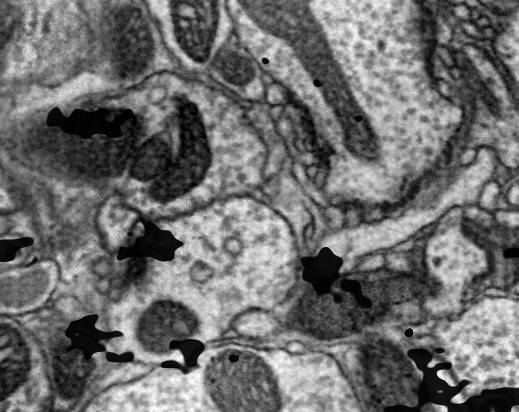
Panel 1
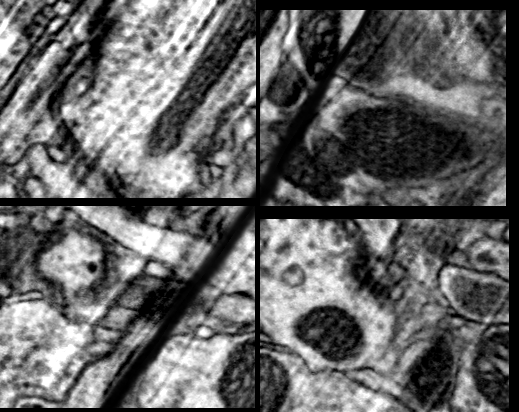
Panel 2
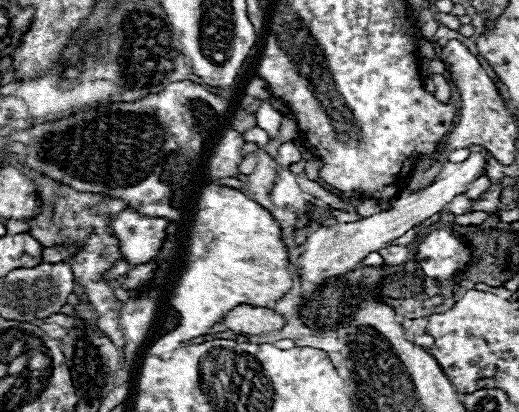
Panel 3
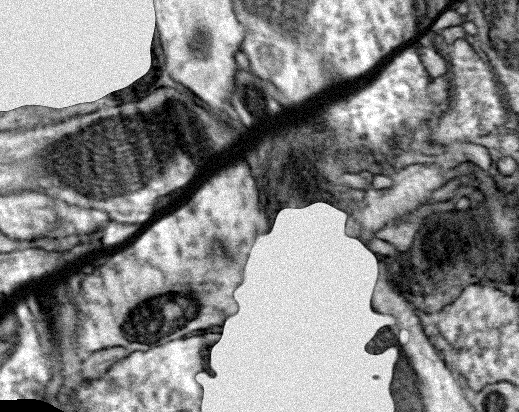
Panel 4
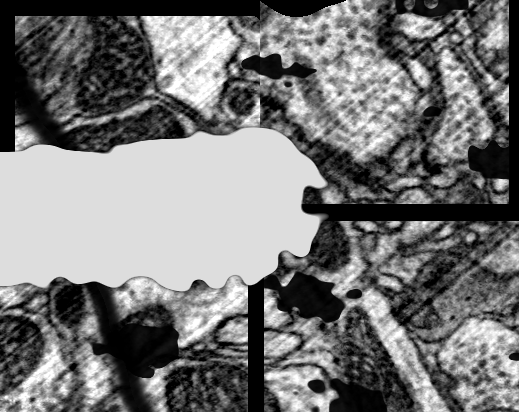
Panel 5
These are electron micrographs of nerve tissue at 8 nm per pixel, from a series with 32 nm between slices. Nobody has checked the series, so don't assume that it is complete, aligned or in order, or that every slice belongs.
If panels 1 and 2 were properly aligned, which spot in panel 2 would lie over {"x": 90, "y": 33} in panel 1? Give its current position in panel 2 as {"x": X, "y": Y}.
{"x": 404, "y": 36}

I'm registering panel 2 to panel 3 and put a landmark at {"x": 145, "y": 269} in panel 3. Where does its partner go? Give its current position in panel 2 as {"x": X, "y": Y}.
{"x": 375, "y": 266}

